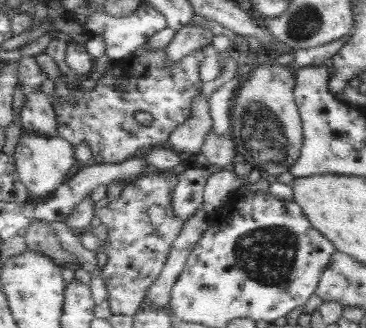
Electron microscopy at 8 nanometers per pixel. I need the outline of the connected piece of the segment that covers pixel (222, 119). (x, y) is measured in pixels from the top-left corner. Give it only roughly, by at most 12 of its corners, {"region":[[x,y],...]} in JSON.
{"region":[[241,72],[210,98],[213,129],[233,133],[233,106],[243,86]]}

